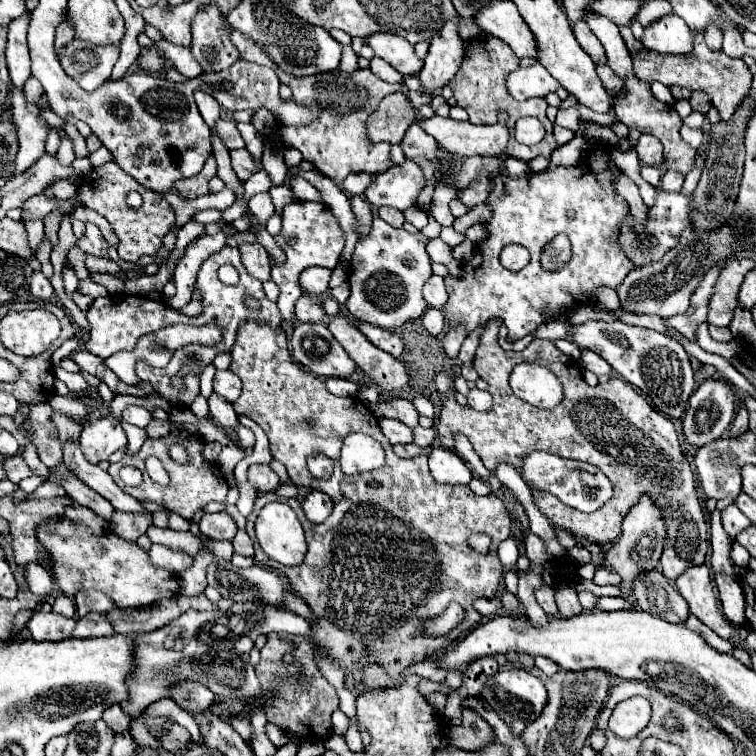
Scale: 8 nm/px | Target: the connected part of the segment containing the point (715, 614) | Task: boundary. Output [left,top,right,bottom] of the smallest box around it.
[674,565,732,639]

